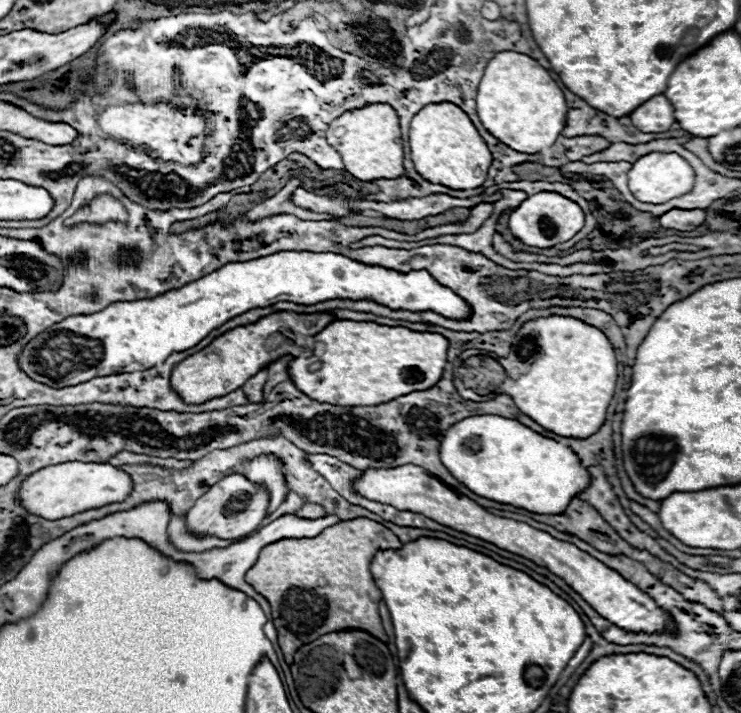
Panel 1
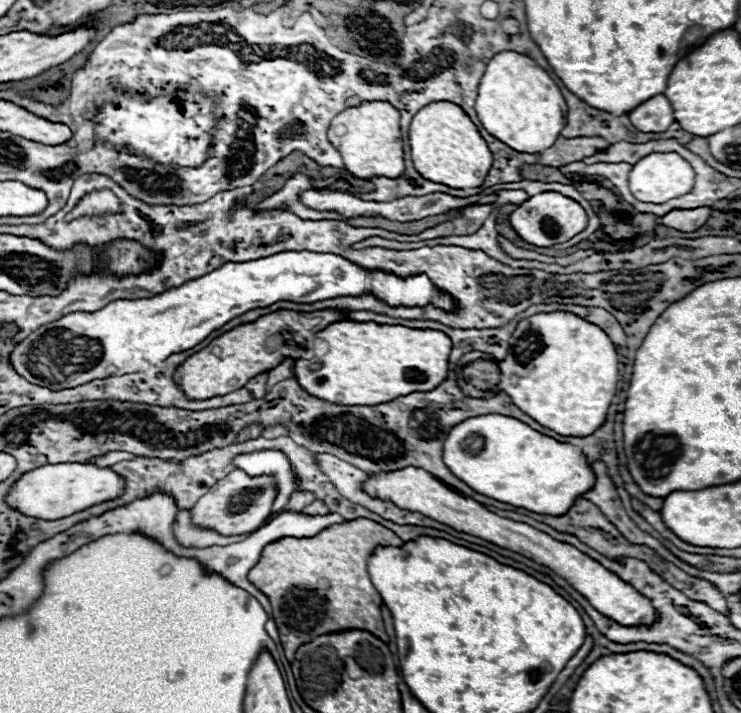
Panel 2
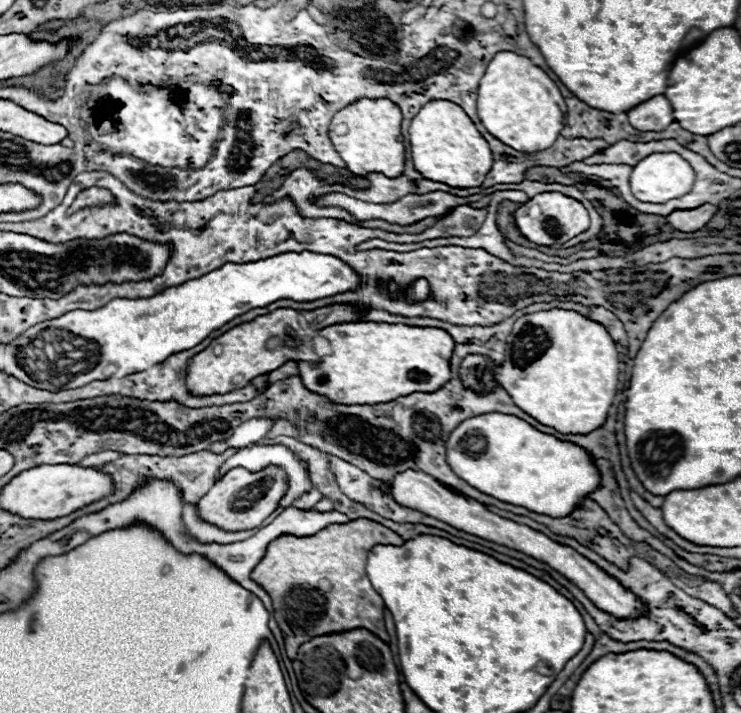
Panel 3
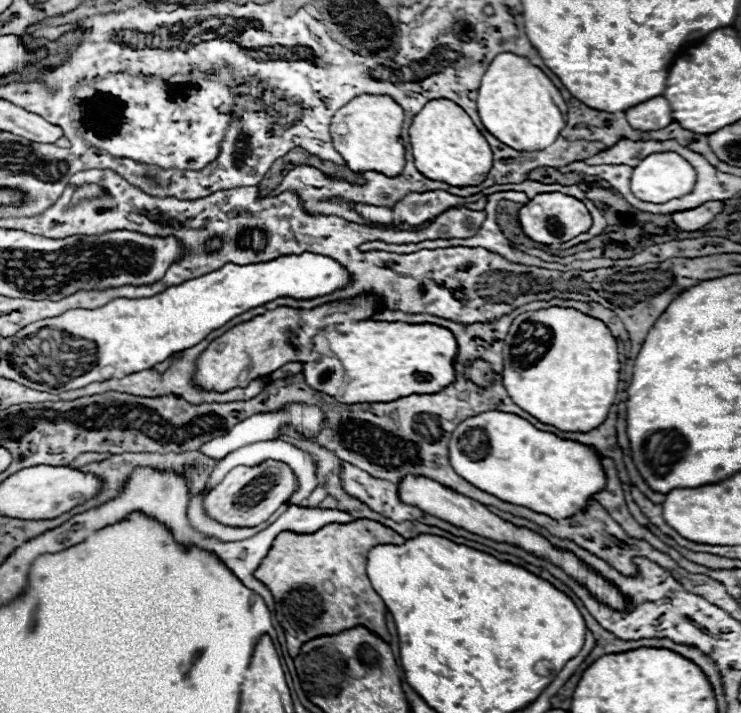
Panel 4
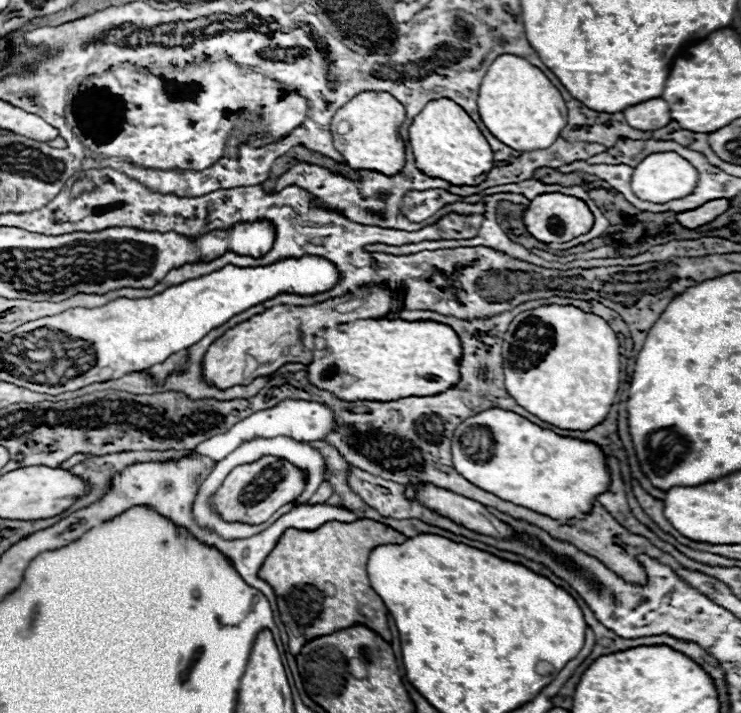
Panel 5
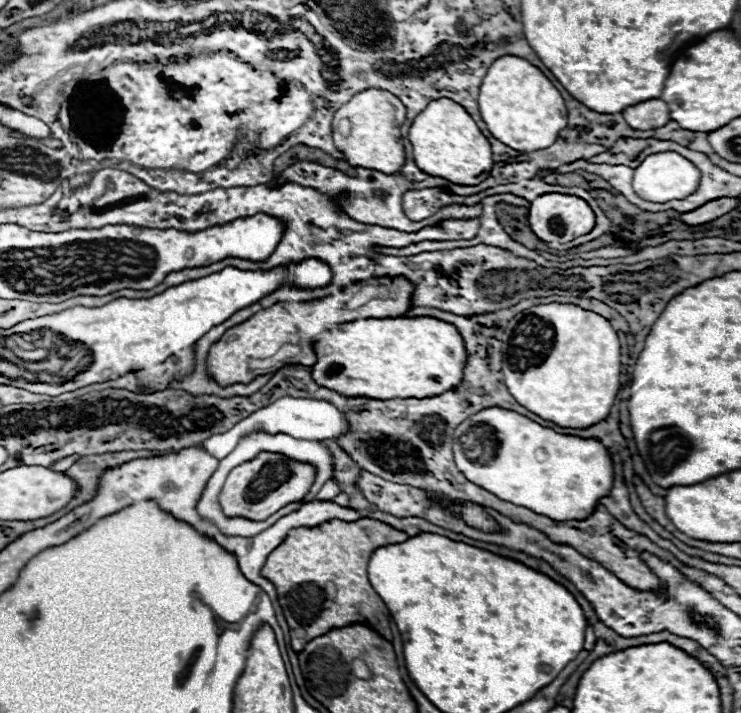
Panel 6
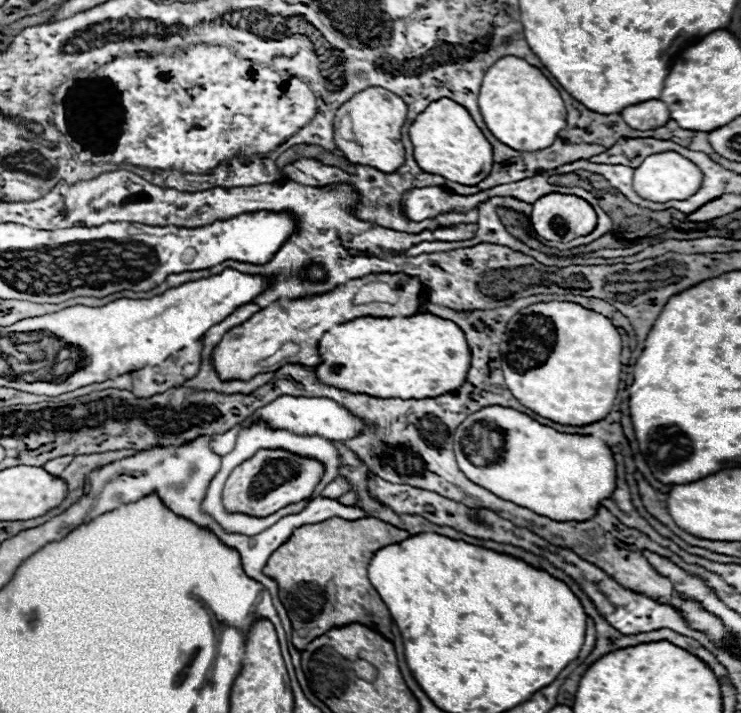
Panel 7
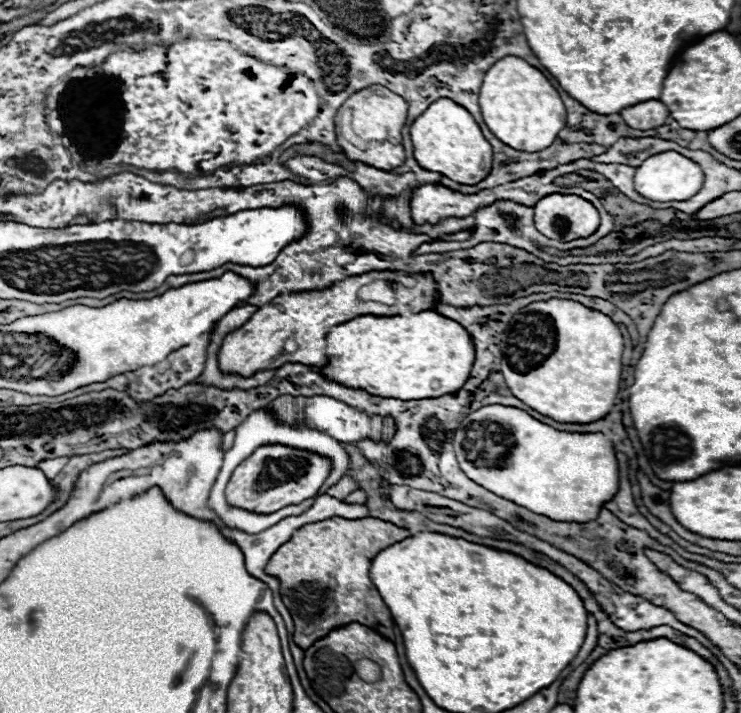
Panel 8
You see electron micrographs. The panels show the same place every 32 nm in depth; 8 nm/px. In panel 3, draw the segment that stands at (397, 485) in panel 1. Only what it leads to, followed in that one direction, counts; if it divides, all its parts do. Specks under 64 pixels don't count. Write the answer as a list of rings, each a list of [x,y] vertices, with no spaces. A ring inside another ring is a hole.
[[[406,470],[404,474],[398,474],[392,482],[392,494],[396,496],[396,502],[400,502],[402,506],[414,506],[416,510],[432,516],[432,518],[438,518],[458,530],[464,530],[468,534],[474,534],[474,536],[480,536],[480,538],[486,538],[486,540],[492,540],[496,544],[502,544],[502,546],[508,546],[508,548],[514,548],[514,550],[520,550],[540,562],[546,562],[550,564],[554,570],[558,570],[560,574],[564,574],[568,580],[572,580],[580,590],[584,590],[584,594],[600,608],[600,610],[606,610],[618,618],[630,618],[634,616],[640,608],[638,608],[638,600],[634,594],[630,594],[628,590],[624,590],[614,578],[610,578],[608,574],[604,574],[596,564],[588,562],[586,558],[582,558],[576,550],[568,548],[568,546],[560,546],[556,542],[552,542],[548,536],[544,536],[542,532],[536,532],[528,526],[522,526],[522,524],[514,524],[512,520],[504,520],[496,514],[492,514],[490,510],[486,510],[484,504],[472,500],[472,498],[466,498],[462,494],[456,494],[452,492],[450,488],[442,486],[440,482],[436,482],[432,476],[424,474],[424,472],[414,472],[414,470]]]

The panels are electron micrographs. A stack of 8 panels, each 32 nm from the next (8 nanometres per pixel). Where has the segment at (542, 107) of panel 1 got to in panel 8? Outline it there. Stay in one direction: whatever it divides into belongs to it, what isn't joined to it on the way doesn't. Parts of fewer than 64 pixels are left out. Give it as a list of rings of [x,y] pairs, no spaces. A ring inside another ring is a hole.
[[[518,56],[500,58],[484,76],[480,90],[480,112],[490,132],[514,150],[540,152],[548,148],[566,124],[566,108],[550,80]]]

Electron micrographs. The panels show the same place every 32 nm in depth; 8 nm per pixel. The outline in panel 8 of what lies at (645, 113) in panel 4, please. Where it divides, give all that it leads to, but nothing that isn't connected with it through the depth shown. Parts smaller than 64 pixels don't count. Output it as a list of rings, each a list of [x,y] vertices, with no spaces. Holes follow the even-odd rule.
[[[658,100],[658,102],[640,102],[640,106],[628,106],[628,110],[620,112],[620,116],[634,130],[648,130],[662,126],[670,114],[668,108]]]

